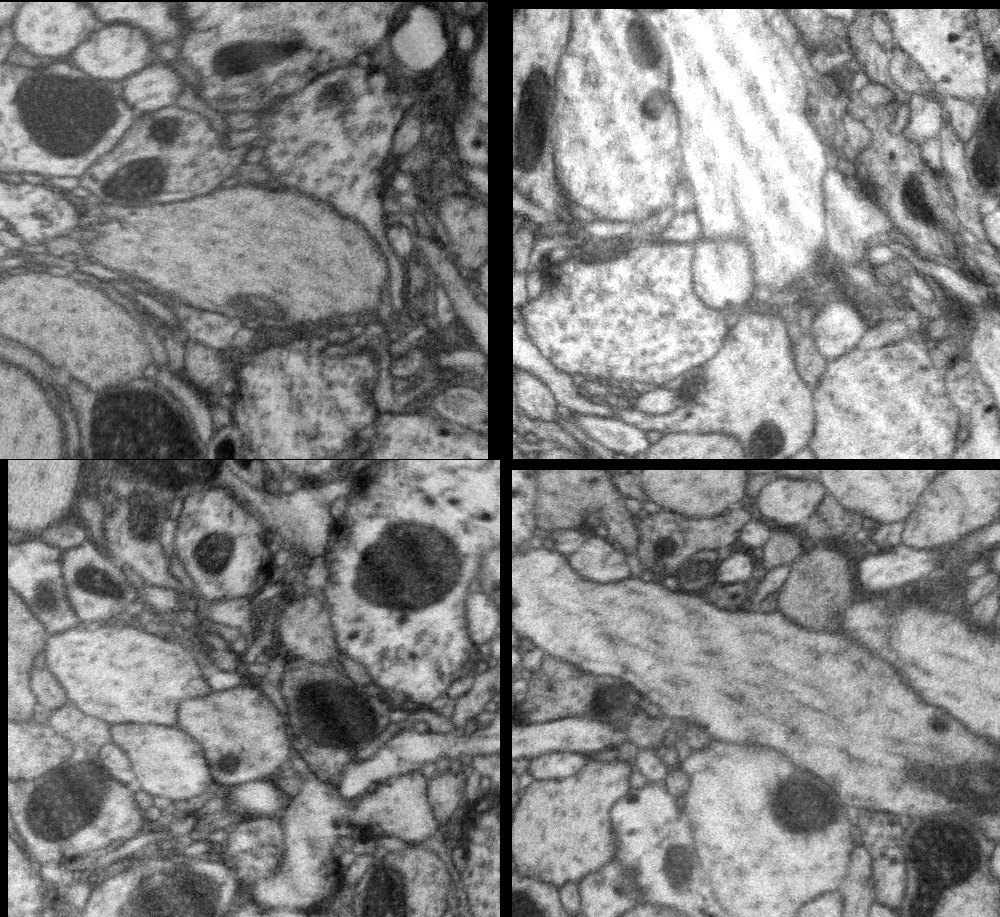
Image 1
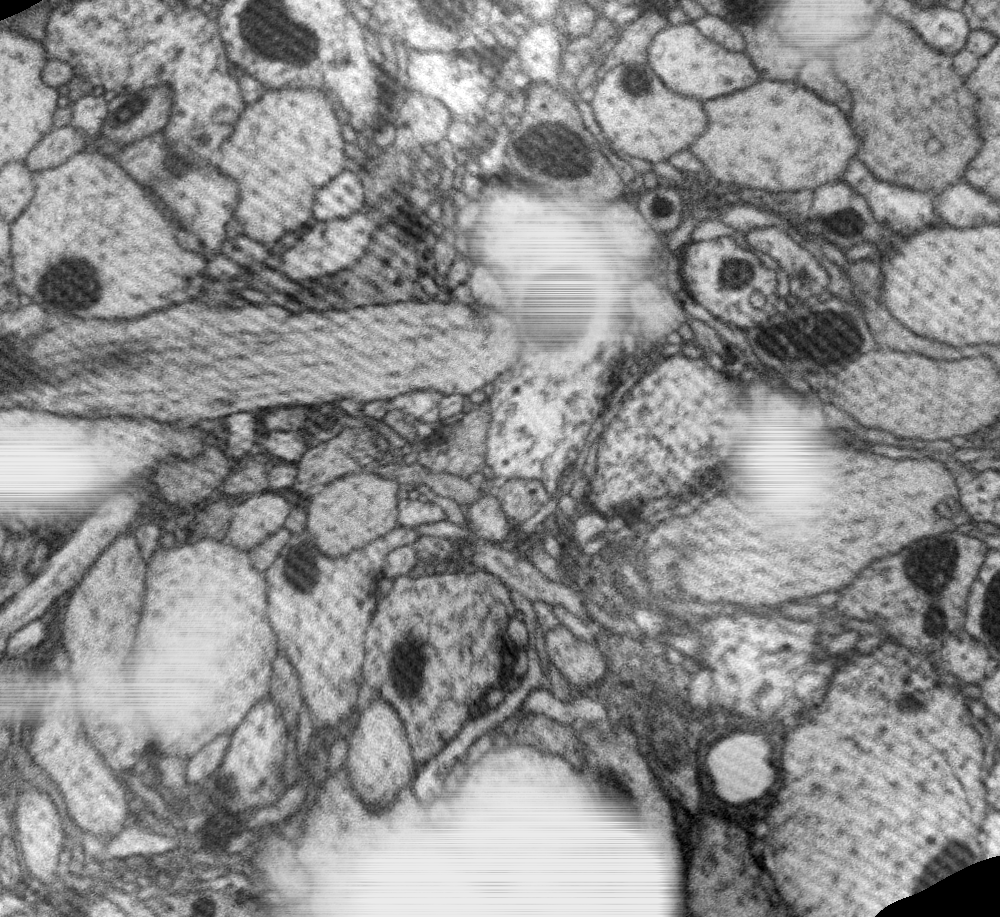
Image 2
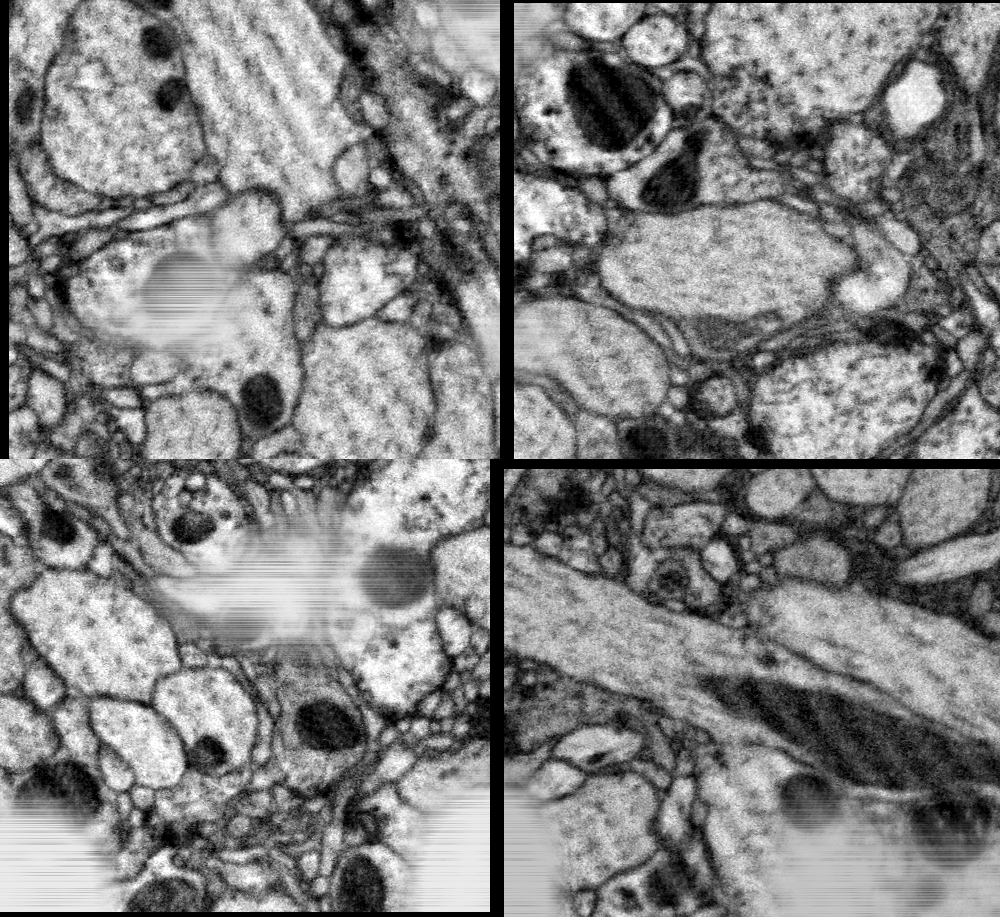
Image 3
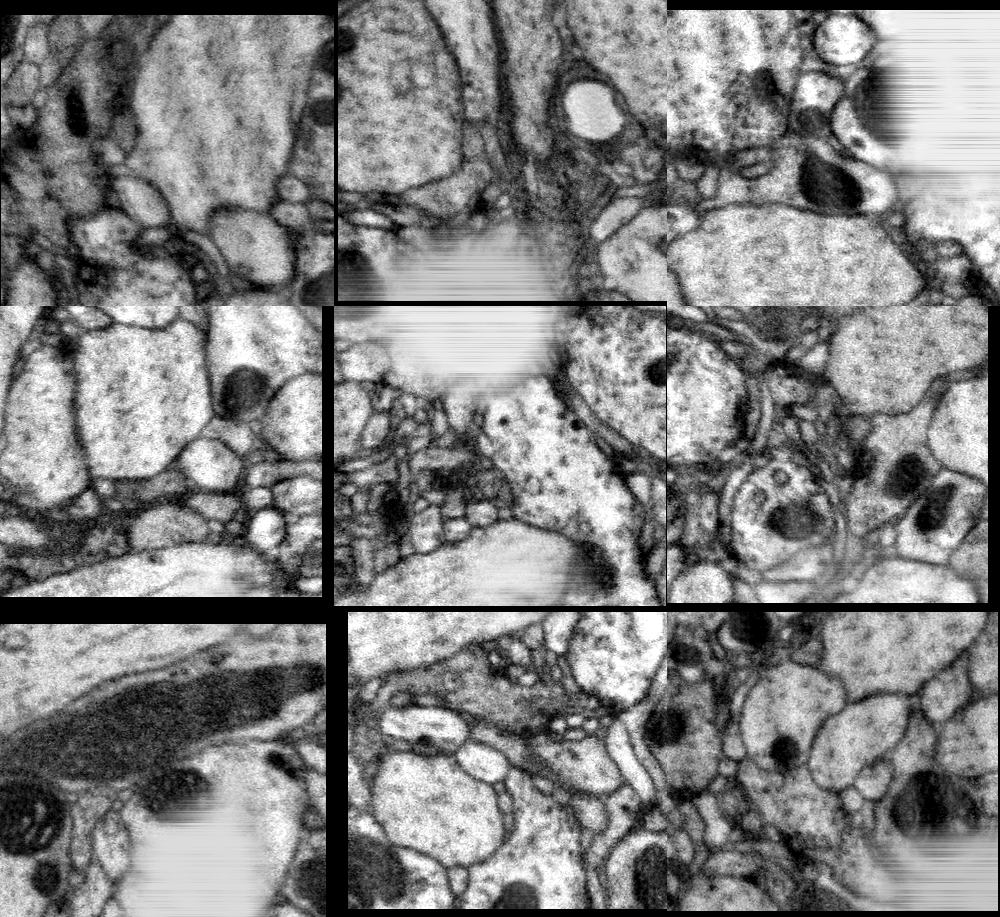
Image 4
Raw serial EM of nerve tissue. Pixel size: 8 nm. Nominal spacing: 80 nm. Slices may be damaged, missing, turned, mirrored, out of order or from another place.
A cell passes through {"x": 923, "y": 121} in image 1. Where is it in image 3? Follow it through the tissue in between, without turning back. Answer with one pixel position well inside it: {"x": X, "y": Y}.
{"x": 478, "y": 87}

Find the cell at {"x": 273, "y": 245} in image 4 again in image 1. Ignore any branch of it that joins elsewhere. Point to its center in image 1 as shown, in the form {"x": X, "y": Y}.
{"x": 722, "y": 273}

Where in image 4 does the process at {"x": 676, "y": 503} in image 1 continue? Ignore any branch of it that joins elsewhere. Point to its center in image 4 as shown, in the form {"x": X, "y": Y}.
{"x": 309, "y": 418}

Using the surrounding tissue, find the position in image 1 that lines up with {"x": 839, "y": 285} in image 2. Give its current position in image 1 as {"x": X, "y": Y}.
{"x": 114, "y": 502}

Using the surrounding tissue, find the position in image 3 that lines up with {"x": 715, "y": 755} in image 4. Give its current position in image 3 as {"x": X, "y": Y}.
{"x": 277, "y": 757}

